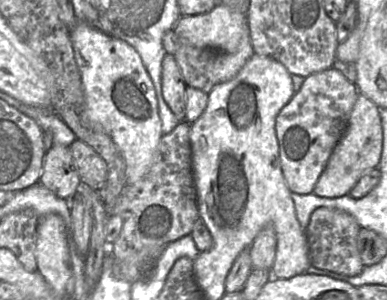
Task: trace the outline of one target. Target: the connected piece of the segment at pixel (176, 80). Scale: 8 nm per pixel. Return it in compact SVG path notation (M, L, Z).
M165 54L162 62L162 96L176 116L182 122L186 112L186 83L174 55Z

